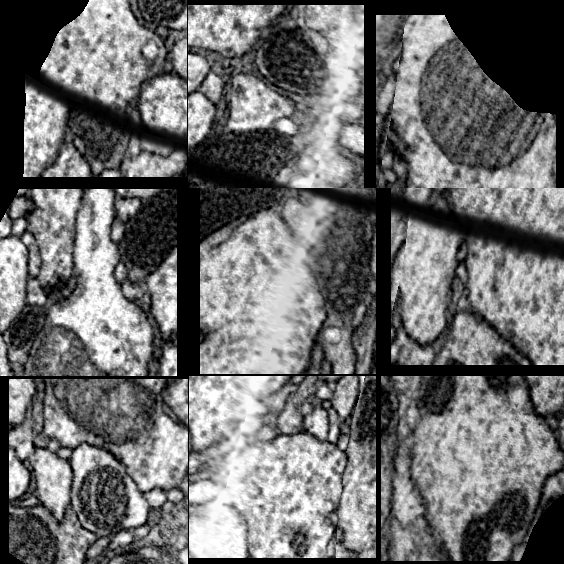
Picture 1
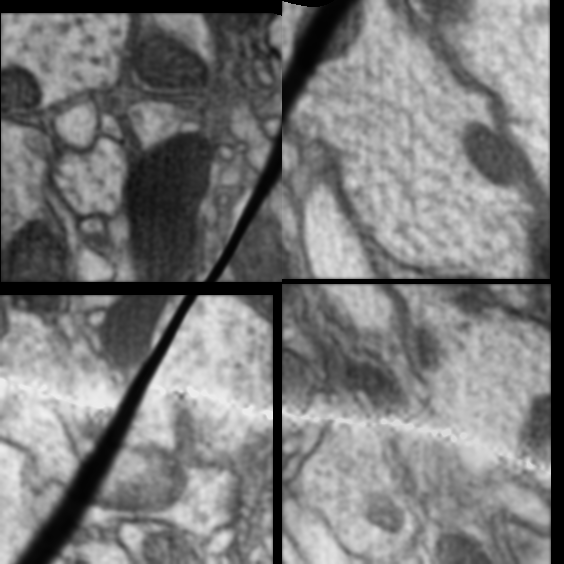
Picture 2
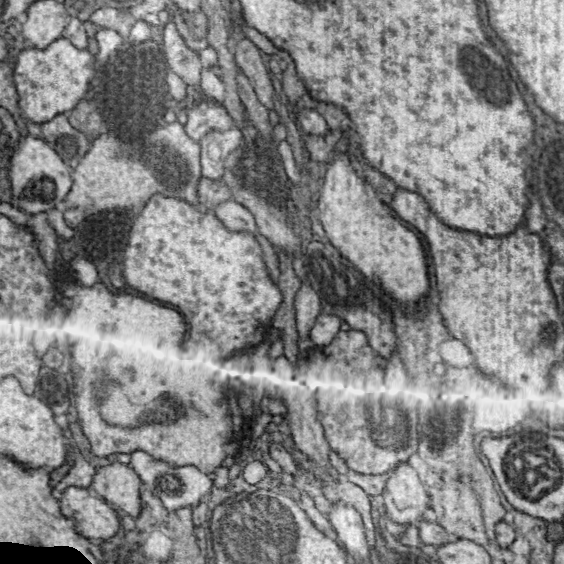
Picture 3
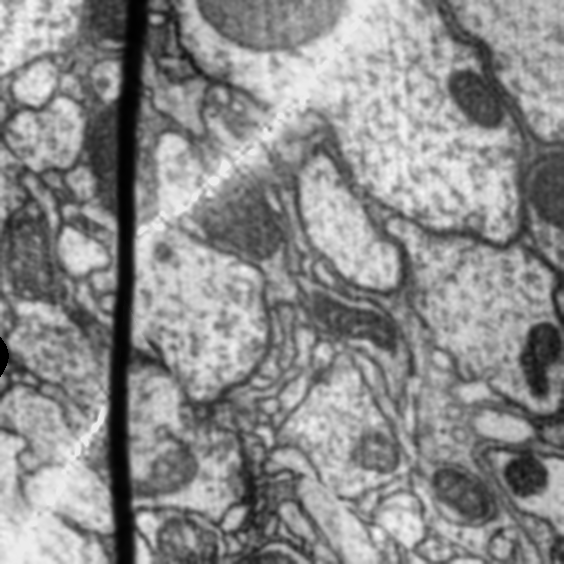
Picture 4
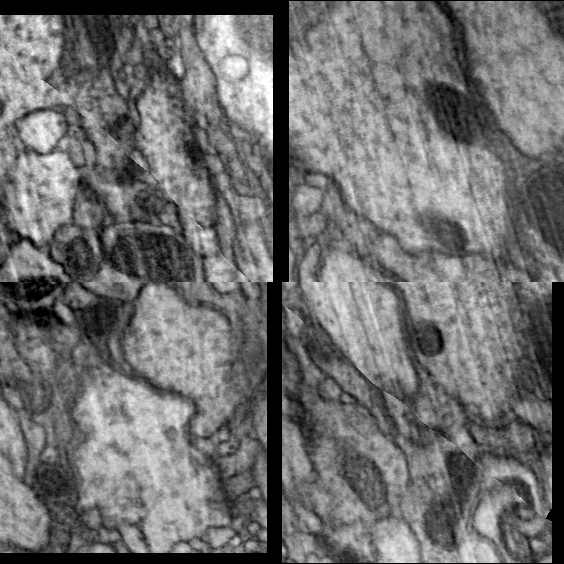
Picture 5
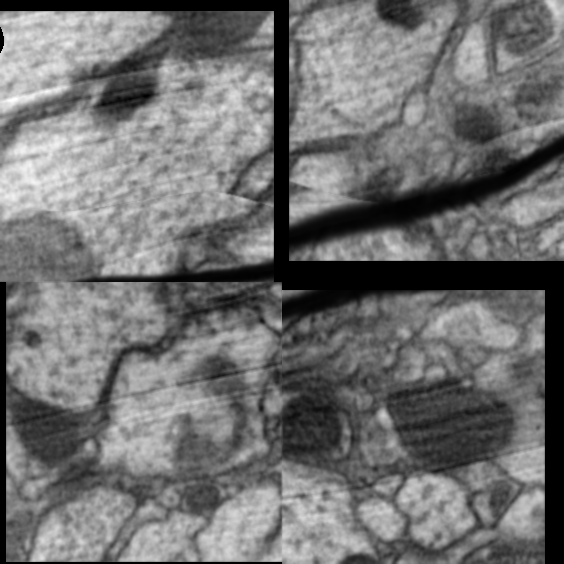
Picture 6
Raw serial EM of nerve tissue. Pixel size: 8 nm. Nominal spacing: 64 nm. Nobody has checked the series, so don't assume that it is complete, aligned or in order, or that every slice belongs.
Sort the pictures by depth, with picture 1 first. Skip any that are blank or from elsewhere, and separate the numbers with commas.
1, 2, 4, 6, 3, 5

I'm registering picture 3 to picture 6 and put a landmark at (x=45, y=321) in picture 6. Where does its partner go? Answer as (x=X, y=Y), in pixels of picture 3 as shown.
(x=210, y=239)

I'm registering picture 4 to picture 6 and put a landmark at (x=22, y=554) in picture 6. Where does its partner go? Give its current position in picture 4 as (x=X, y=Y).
(x=19, y=287)

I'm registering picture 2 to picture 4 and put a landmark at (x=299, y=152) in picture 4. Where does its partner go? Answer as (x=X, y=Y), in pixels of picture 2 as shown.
(x=306, y=189)

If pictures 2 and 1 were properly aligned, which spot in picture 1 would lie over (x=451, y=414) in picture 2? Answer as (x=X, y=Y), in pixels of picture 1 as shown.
(x=428, y=455)

